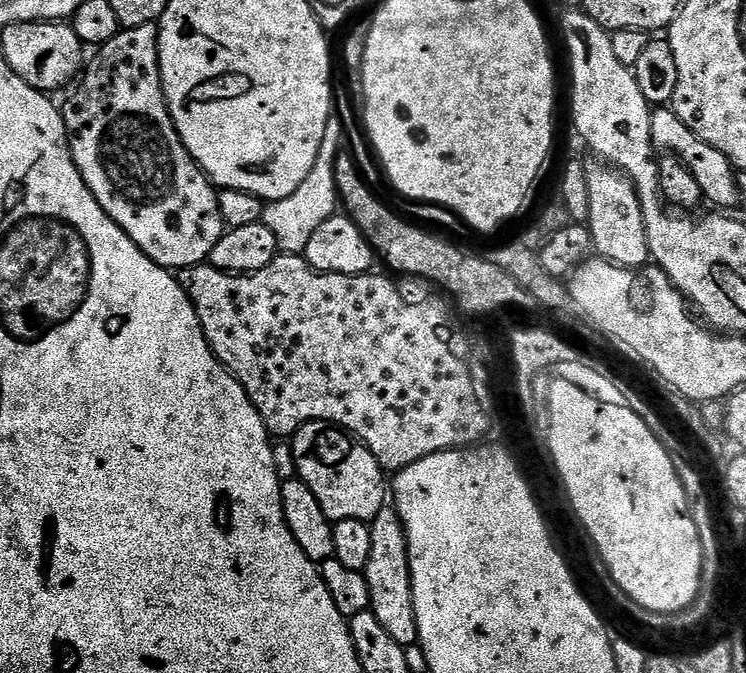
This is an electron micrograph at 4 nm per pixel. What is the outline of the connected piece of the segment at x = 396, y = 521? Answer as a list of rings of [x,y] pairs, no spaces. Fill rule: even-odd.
[[[385,506],[370,521],[370,562],[364,567],[364,576],[370,586],[371,611],[394,642],[402,645],[417,643],[418,622],[414,614],[412,579],[410,578],[410,558],[408,543],[404,533],[404,523],[395,507]]]

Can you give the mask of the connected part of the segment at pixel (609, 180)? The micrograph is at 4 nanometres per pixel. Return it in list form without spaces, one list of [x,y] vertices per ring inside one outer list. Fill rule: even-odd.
[[[603,162],[595,163],[589,163],[586,167],[586,186],[590,186],[590,214],[586,227],[592,236],[595,255],[619,268],[635,270],[645,267],[650,260],[648,239],[636,187],[623,172],[618,172]]]

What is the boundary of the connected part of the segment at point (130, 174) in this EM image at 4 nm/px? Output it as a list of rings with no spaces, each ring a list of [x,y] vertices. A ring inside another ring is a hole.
[[[156,24],[146,26],[134,26],[125,28],[110,42],[99,45],[95,49],[96,57],[87,61],[82,72],[82,79],[79,81],[80,89],[62,104],[64,114],[64,125],[68,131],[68,145],[72,151],[74,162],[86,182],[86,186],[94,194],[96,201],[106,210],[108,217],[121,228],[146,253],[155,264],[169,270],[179,270],[182,268],[194,268],[197,264],[203,264],[208,259],[210,250],[218,246],[218,238],[222,238],[226,231],[226,225],[222,218],[222,210],[218,206],[218,192],[211,180],[204,175],[203,170],[196,165],[192,155],[186,150],[182,138],[172,121],[172,115],[168,113],[168,103],[164,97],[164,87],[160,77],[160,29]]]

